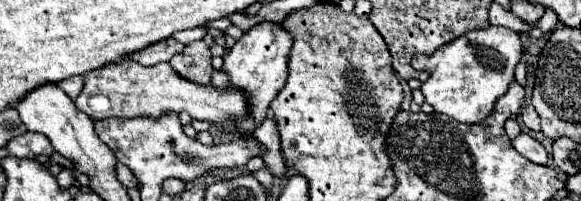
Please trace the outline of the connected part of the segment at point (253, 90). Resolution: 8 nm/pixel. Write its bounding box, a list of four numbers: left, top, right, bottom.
[223,23,293,133]

